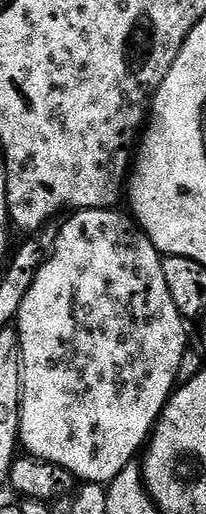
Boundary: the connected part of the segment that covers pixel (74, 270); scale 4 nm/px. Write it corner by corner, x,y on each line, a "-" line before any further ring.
119,209
77,211
70,216
72,219
63,228
58,228
55,246
47,256
45,265
37,273
33,289
29,289
25,301
21,301
17,320
23,382
23,393
19,396
19,441
22,450
35,459
65,468
70,475
83,483
110,484
111,480
117,477
117,473
121,473
121,469
132,466
134,459
131,458
144,450
151,432
155,430
155,424
159,421
163,406
176,390
181,357
189,349
188,324
177,305
173,305
173,297
169,297
169,285
165,285
164,256
160,255
153,241
149,241
149,237
134,218
127,213
122,215
121,212

